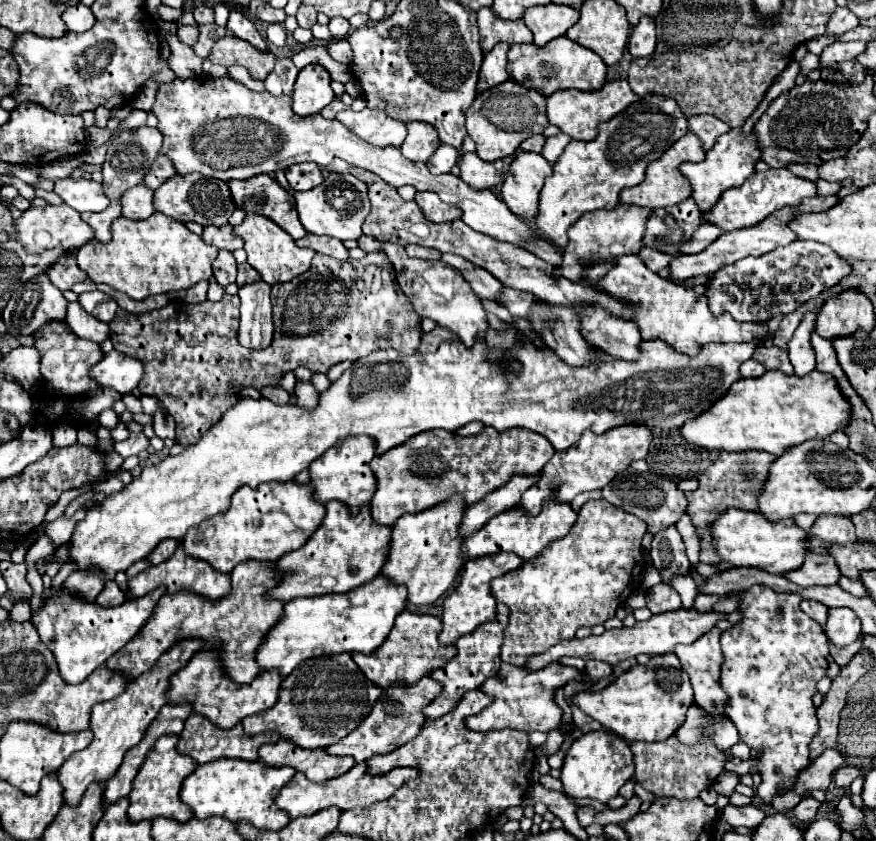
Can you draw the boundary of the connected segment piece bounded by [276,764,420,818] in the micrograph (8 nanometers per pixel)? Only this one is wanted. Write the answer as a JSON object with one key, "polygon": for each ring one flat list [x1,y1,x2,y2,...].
{"polygon":[[356,764,350,772,338,776,334,780,326,780,322,784,316,784,316,782,310,782,300,772,296,772,296,776,278,794,276,804,278,804,278,808,286,810,292,818,310,816,310,814,316,814,316,812,326,810,330,806,338,806,342,810,350,810,354,806,370,806,374,802,388,800,402,784,406,784,408,780,414,780,418,776,420,774,418,774,416,768,394,768,388,774,374,776,374,774,368,774,368,764]]}

